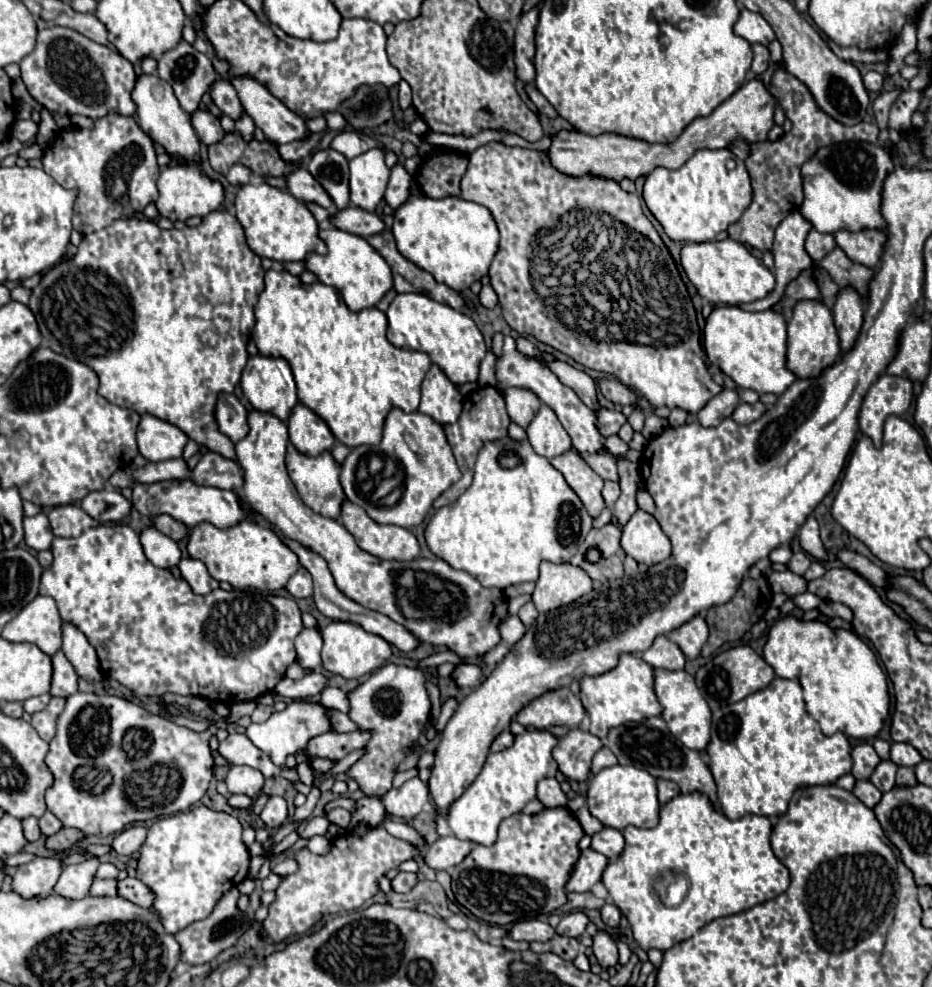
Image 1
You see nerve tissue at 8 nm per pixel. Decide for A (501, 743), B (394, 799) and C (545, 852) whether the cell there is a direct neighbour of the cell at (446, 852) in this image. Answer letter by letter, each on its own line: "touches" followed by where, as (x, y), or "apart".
A: apart
B: apart
C: touches (462, 859)

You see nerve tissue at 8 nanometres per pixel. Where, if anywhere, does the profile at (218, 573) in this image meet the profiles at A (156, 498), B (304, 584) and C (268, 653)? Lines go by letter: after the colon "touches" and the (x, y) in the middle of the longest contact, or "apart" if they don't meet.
A: touches (217, 526)
B: touches (290, 577)
C: touches (256, 590)

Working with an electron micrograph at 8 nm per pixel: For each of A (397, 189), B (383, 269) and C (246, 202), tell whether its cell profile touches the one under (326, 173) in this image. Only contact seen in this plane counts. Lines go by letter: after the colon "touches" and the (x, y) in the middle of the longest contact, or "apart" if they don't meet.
A: apart
B: apart
C: apart

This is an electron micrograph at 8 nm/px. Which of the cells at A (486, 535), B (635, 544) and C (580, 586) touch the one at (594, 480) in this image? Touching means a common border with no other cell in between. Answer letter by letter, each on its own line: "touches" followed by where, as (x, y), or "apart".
A: touches (571, 489)
B: apart
C: apart

